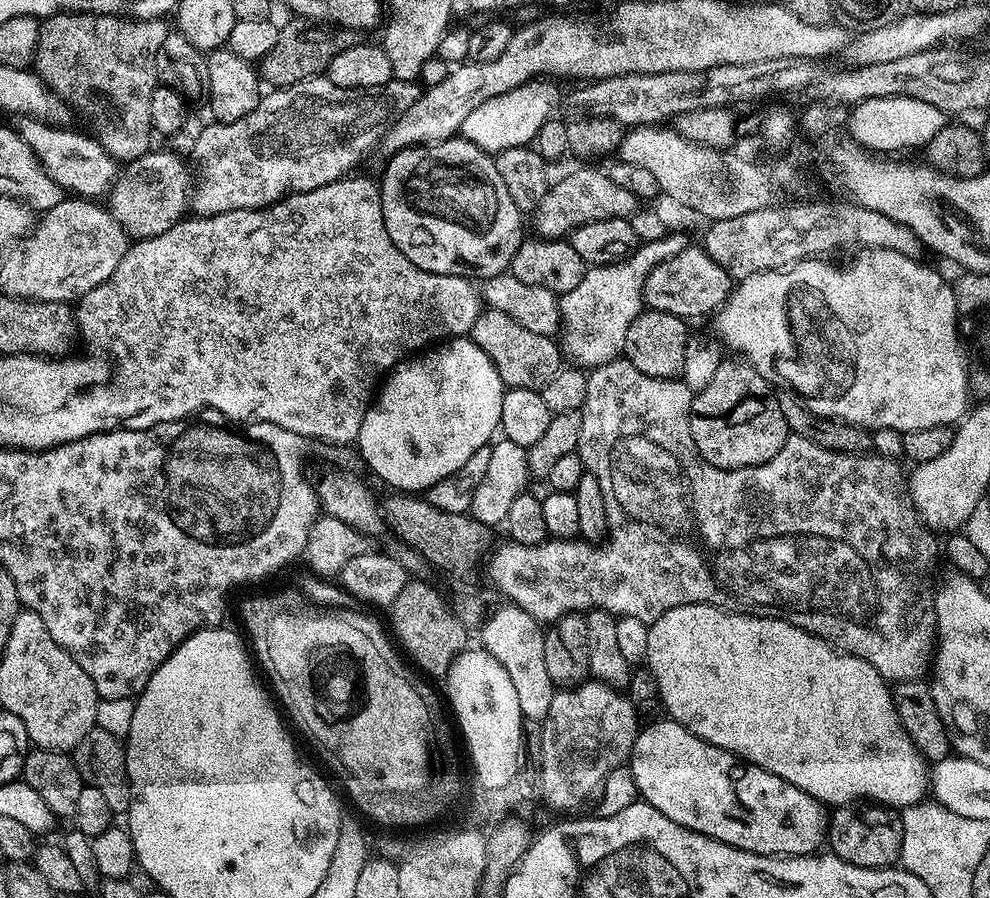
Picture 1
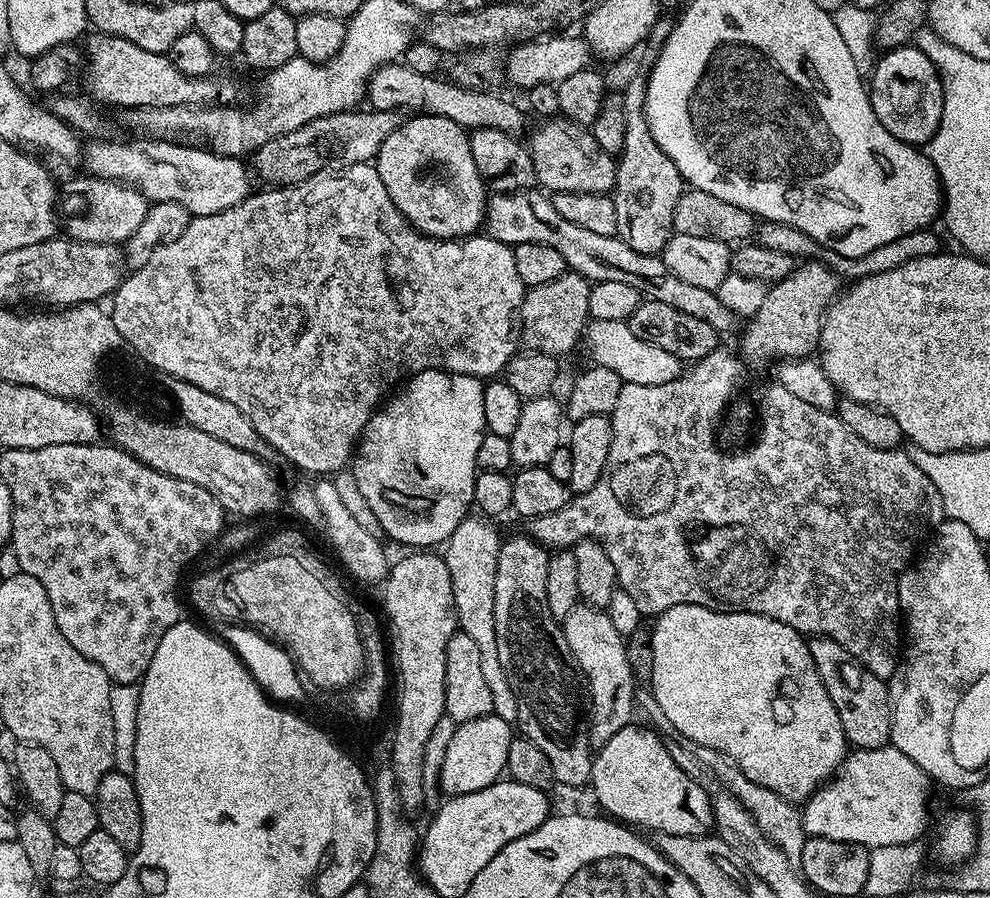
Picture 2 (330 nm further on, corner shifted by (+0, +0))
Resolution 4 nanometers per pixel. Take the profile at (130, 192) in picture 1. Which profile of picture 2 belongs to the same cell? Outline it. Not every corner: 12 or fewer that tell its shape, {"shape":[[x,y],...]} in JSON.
{"shape":[[399,111],[314,118],[250,156],[268,186],[375,161]]}

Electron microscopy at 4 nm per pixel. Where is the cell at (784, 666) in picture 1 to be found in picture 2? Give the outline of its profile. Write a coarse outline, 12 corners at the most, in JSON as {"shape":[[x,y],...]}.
{"shape":[[753,612],[655,617],[680,736],[803,802],[850,745],[808,640]]}

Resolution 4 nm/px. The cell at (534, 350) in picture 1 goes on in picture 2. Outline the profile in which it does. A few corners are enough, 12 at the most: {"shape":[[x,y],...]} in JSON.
{"shape":[[566,270],[528,288],[527,351],[557,358],[581,343],[592,284]]}

